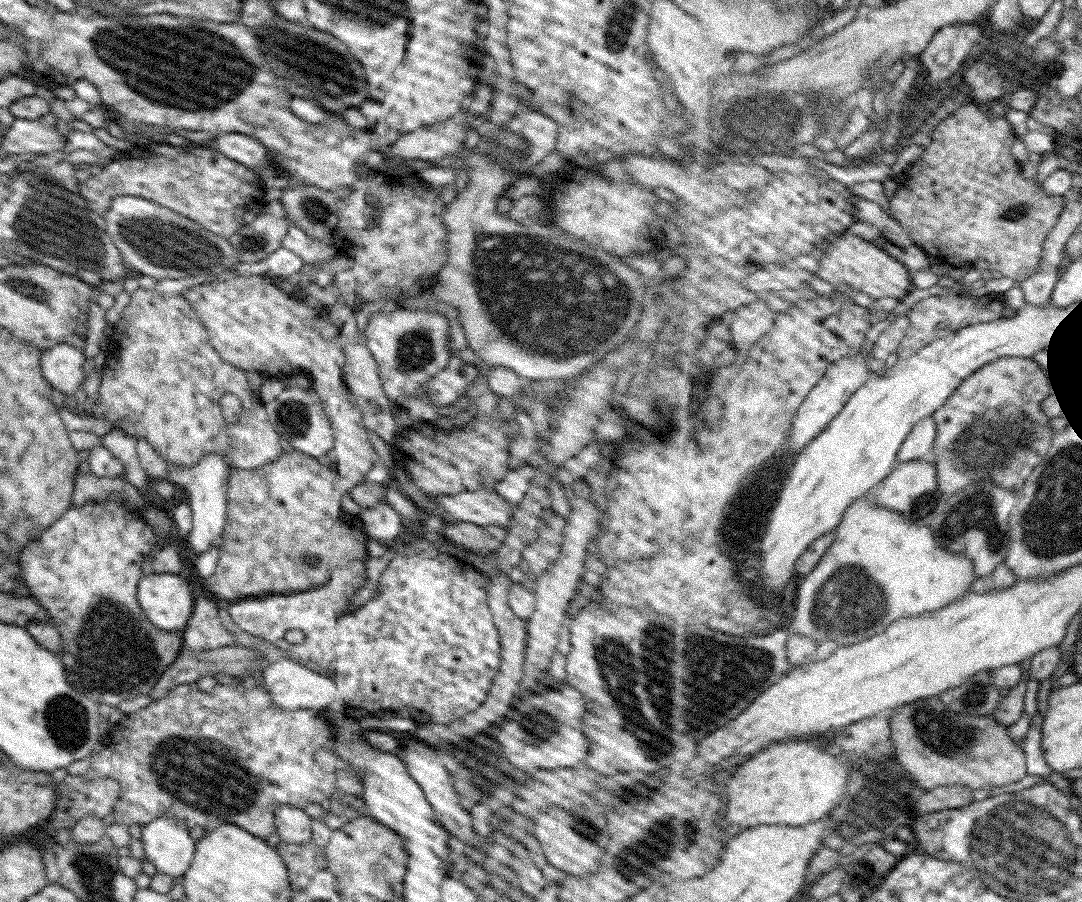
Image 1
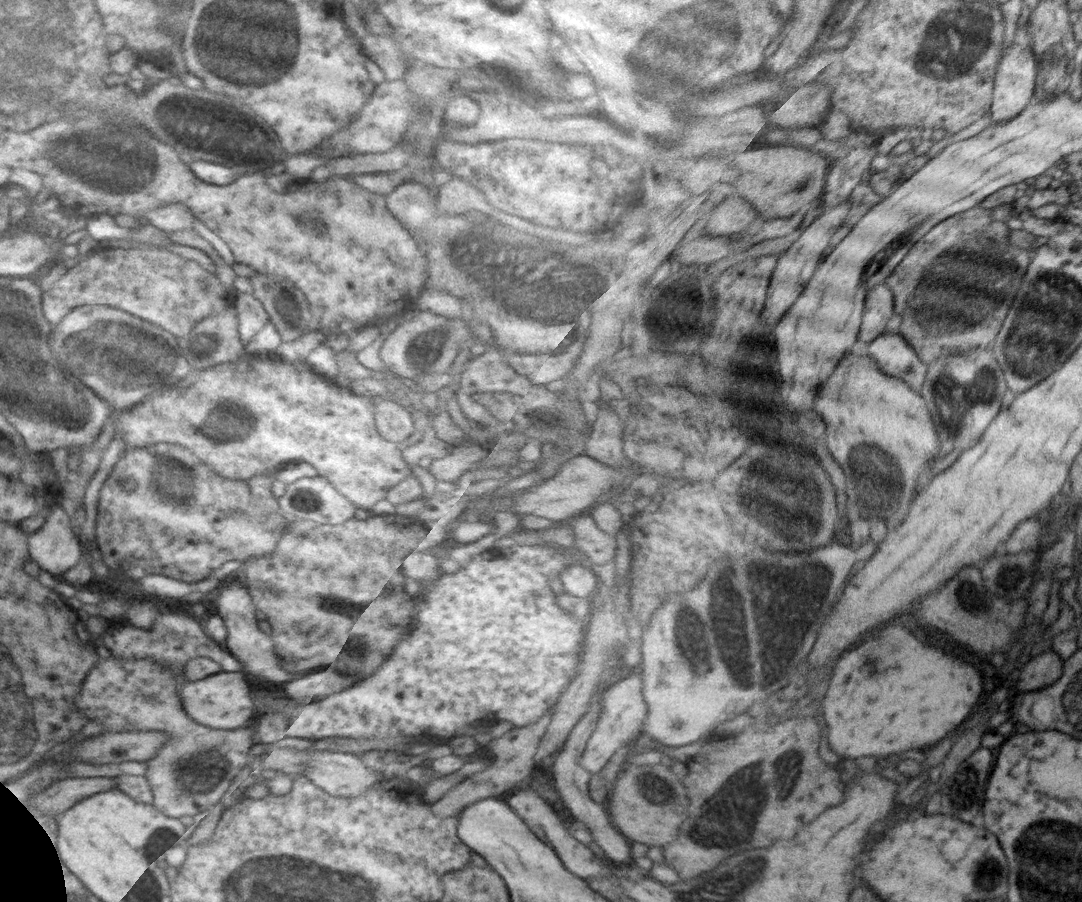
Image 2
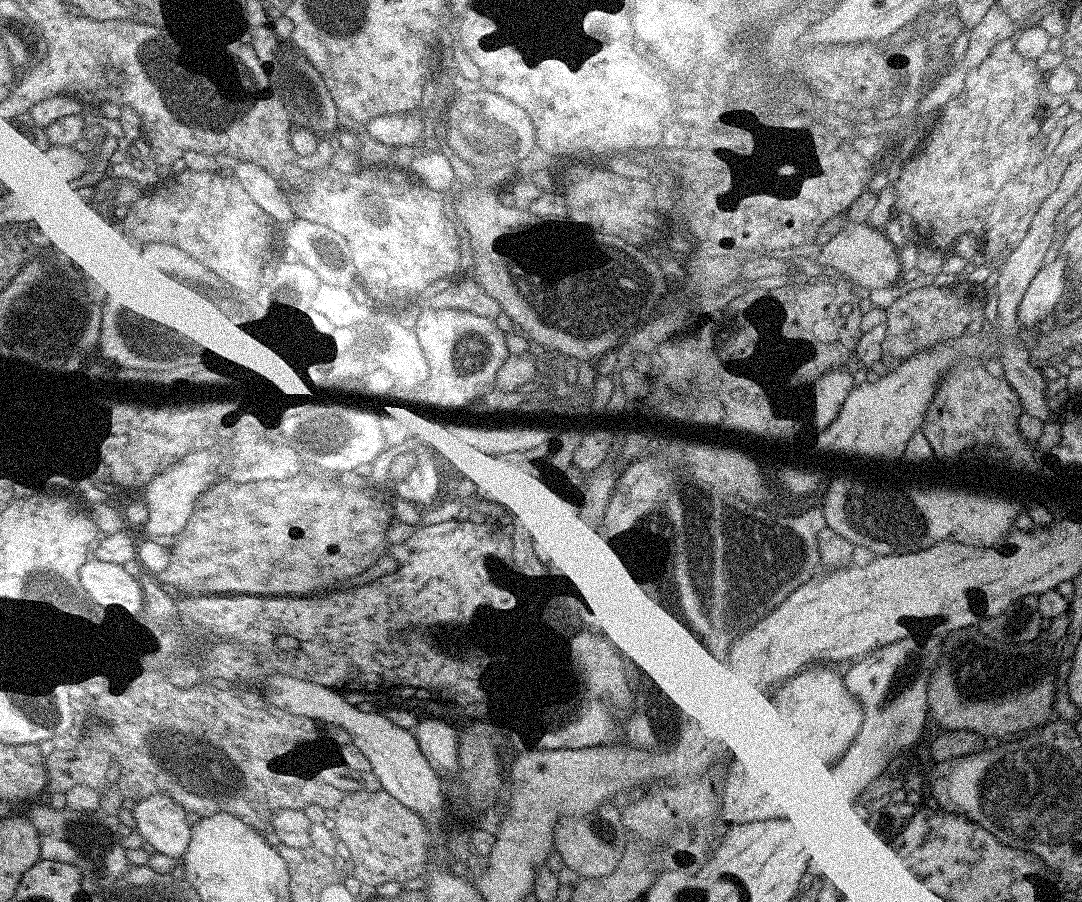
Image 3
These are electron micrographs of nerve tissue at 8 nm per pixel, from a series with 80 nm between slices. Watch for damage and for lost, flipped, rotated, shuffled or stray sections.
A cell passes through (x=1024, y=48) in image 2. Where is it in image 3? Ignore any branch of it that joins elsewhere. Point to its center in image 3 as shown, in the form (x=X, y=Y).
(x=1043, y=291)

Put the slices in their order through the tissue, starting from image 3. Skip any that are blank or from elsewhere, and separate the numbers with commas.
3, 1, 2

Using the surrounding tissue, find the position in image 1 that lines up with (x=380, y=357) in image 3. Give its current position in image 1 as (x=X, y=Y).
(x=339, y=297)

